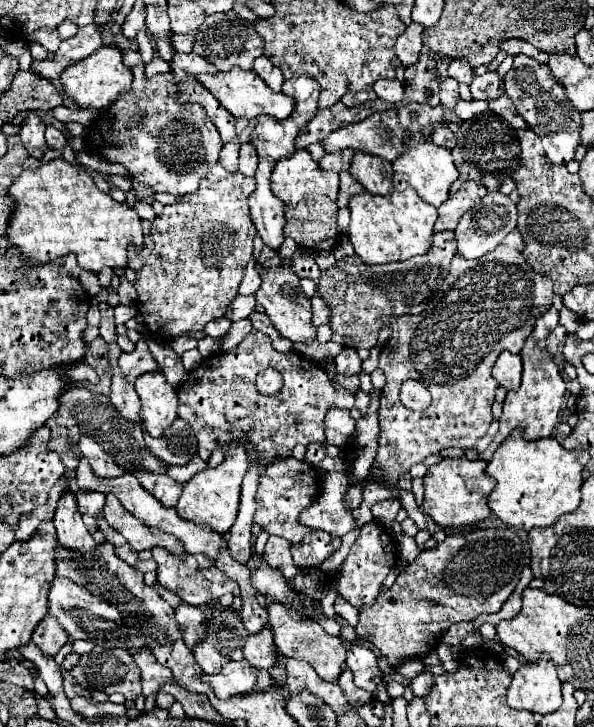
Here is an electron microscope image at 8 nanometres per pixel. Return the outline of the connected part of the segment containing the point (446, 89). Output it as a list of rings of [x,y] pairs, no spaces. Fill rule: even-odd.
[[[447,78],[447,80],[441,84],[441,104],[443,104],[447,110],[453,110],[455,104],[457,104],[457,100],[459,100],[457,80]]]

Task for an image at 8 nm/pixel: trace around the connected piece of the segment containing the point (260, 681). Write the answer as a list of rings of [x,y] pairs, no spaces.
[[[247,660],[241,662],[227,662],[221,674],[201,676],[203,682],[209,682],[215,688],[217,698],[227,700],[231,696],[241,696],[241,694],[253,694],[253,692],[263,692],[267,686],[273,684],[271,676],[267,670],[257,670],[253,668]]]

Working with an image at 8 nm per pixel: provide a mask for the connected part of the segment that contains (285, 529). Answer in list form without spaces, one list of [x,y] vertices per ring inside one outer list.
[[[277,458],[273,464],[267,466],[265,476],[261,476],[257,496],[255,496],[257,510],[255,510],[253,522],[259,524],[261,530],[281,536],[291,544],[297,544],[299,540],[303,540],[303,536],[311,532],[311,528],[299,524],[299,512],[317,498],[317,488],[319,488],[315,480],[319,478],[317,474],[319,474],[317,468],[307,462],[301,462],[295,458]]]

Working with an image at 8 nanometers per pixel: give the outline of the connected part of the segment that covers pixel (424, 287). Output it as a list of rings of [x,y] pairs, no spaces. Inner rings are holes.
[[[437,232],[427,254],[407,262],[389,262],[387,266],[367,266],[357,256],[345,256],[321,274],[319,292],[331,308],[333,342],[349,348],[373,348],[379,332],[391,318],[403,314],[421,314],[437,294],[449,274],[449,262],[457,254],[453,232]]]

